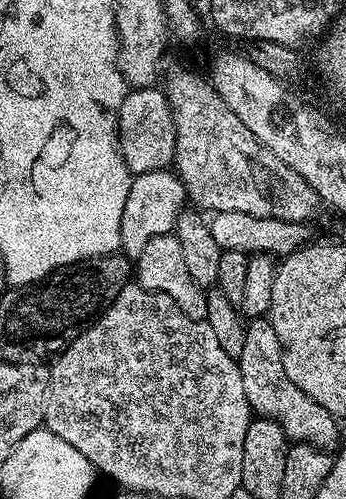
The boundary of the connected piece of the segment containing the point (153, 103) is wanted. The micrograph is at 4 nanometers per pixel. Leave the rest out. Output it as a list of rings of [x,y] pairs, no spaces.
[[[160,88],[126,92],[117,120],[117,141],[130,174],[169,169],[175,155],[175,123],[169,101]]]

